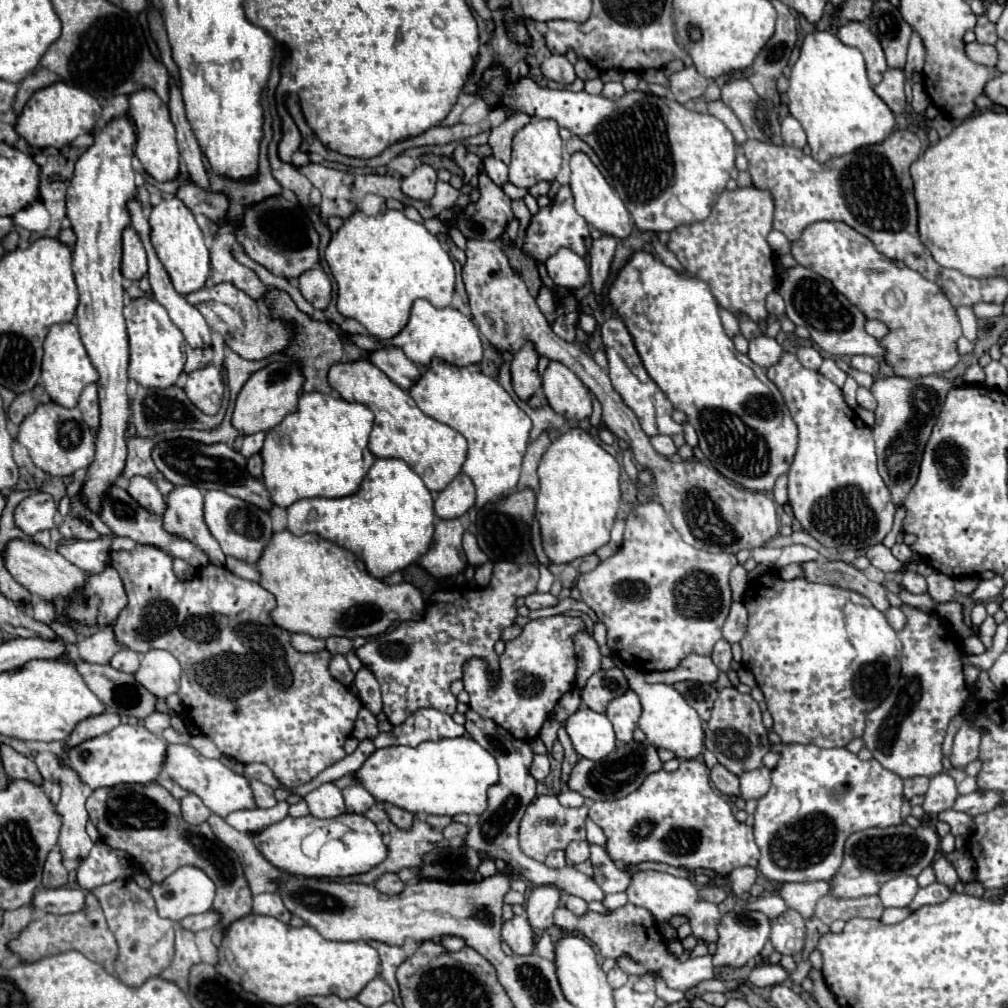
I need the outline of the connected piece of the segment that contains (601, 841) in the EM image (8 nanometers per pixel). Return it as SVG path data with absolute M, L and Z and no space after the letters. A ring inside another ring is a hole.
M586 820L586 832L588 832L588 844L598 844L598 846L606 846L606 836L604 830L600 826L596 826L592 820Z

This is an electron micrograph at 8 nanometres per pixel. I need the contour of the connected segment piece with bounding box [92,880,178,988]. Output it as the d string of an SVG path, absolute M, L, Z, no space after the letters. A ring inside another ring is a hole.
M114 880L106 886L92 890L100 900L104 910L108 928L116 936L118 942L118 958L116 958L116 974L122 984L130 988L138 988L144 980L152 976L160 976L164 968L172 962L174 956L174 932L178 928L176 922L160 918L156 912L156 904L148 890L142 890L134 880Z

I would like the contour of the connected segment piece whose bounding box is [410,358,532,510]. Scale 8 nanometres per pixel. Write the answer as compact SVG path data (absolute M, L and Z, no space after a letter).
M436 358L422 378L410 388L410 396L426 416L458 430L468 440L468 458L462 472L468 474L476 486L478 510L516 488L532 420L522 408L518 408L498 380L482 374L480 370L458 368Z

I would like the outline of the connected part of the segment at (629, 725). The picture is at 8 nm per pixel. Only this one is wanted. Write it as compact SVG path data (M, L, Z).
M634 690L624 692L622 696L614 698L608 704L606 716L610 718L616 738L620 742L630 742L632 740L632 732L636 728L636 722L640 718L640 700L636 696Z

